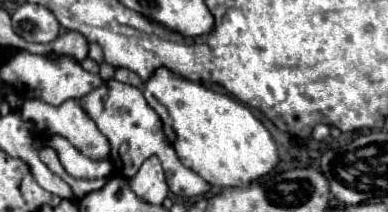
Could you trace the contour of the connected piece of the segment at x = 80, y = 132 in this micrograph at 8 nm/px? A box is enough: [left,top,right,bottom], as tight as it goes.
[20,99,110,159]

